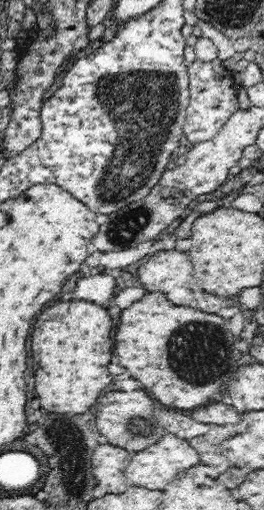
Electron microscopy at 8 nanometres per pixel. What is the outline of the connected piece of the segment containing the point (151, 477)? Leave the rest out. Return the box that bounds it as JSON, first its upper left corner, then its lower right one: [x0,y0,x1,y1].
[125,433,200,490]

